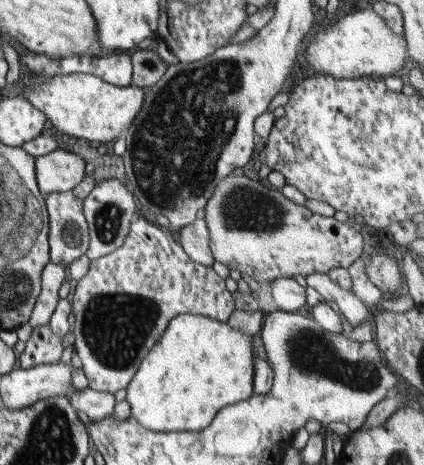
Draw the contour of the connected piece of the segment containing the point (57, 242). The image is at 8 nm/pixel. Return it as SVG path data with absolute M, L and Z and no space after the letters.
M66 191L46 195L45 202L49 213L50 262L67 266L82 257L90 245L89 227L83 215L84 200Z

